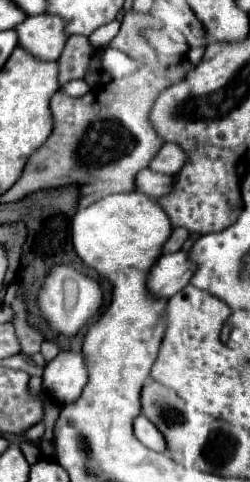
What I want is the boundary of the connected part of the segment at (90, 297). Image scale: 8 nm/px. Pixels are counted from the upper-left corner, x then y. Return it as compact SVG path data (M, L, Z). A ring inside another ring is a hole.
M57 265L45 279L41 291L39 291L39 309L43 317L49 321L49 325L63 335L75 335L101 307L101 287L97 281L77 273L75 269L67 265Z

